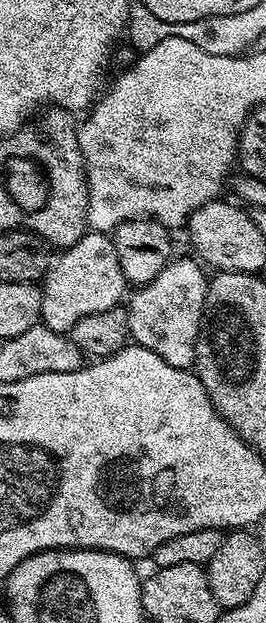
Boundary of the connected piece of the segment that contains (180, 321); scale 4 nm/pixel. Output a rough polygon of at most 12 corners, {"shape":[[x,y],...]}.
{"shape":[[173,259],[127,305],[131,339],[195,365],[209,277]]}

